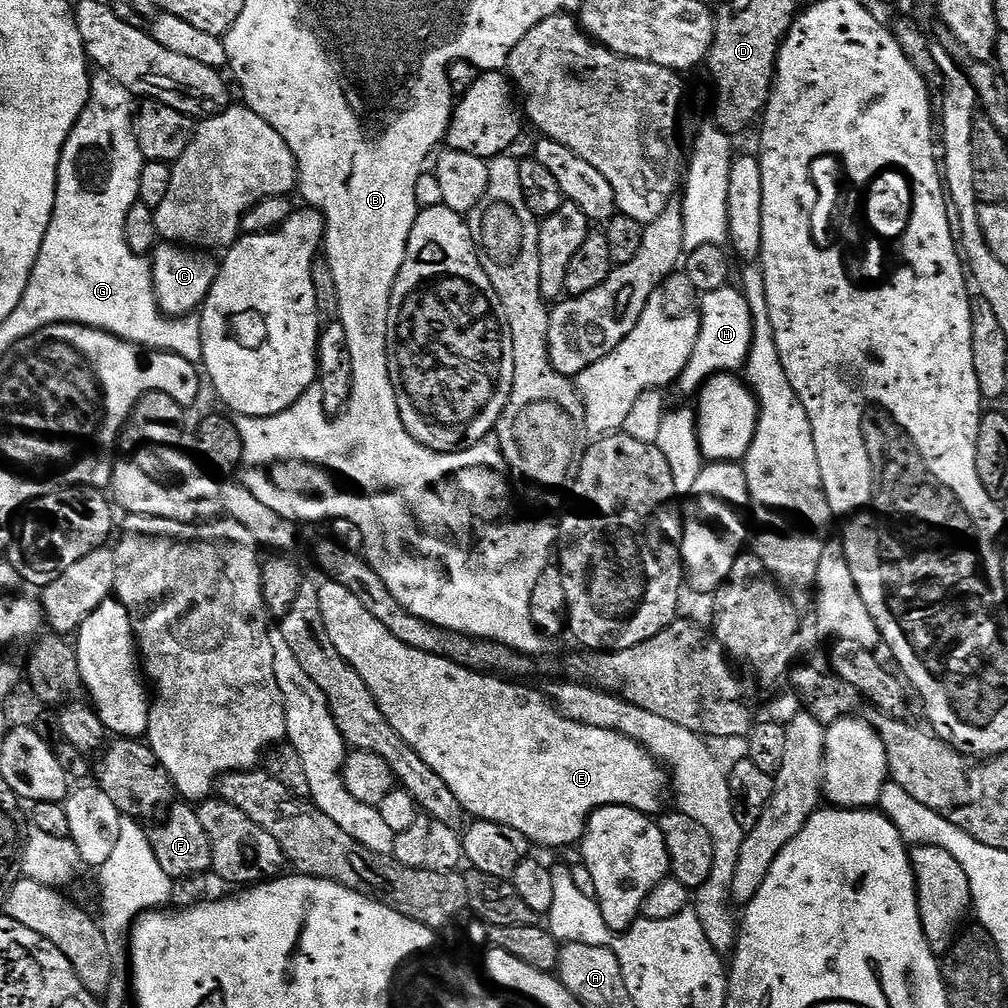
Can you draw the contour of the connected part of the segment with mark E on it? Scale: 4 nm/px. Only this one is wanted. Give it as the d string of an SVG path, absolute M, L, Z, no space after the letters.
M324 582L319 585L319 590L318 602L322 606L322 622L326 626L326 634L330 634L330 642L334 642L338 654L342 654L342 658L346 658L346 662L354 666L354 670L358 670L370 694L374 694L374 702L378 702L378 710L382 710L386 722L390 722L390 726L398 730L398 734L410 745L414 754L418 754L418 758L422 758L422 762L426 762L426 766L430 766L430 770L434 770L434 774L438 774L438 778L442 778L442 782L450 786L454 798L458 798L458 802L469 817L477 821L489 820L498 822L502 826L510 826L510 830L518 830L518 834L525 836L533 845L541 844L544 848L563 850L579 845L588 825L588 819L600 808L626 806L649 814L661 811L660 795L666 792L666 772L649 754L647 748L643 748L638 742L626 738L621 732L602 730L598 726L586 726L582 722L574 722L566 718L556 711L541 691L538 693L532 688L523 688L520 685L523 683L509 682L495 674L475 672L441 656L414 650L414 646L406 646L406 642L398 642L398 638L394 638L394 634L390 634L390 630L386 630L386 626L382 626L382 622L378 622L378 618L374 618L374 614L370 614L370 610L366 610L366 606L362 606L362 602L358 602L358 598L354 598L354 594L346 590L346 586Z

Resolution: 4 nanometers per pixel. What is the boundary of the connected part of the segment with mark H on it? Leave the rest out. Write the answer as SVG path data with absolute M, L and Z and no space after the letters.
M728 285L722 290L705 292L698 302L700 330L694 353L686 369L676 379L674 391L682 398L695 397L705 381L718 373L739 373L748 360L753 342L753 315L741 289Z

